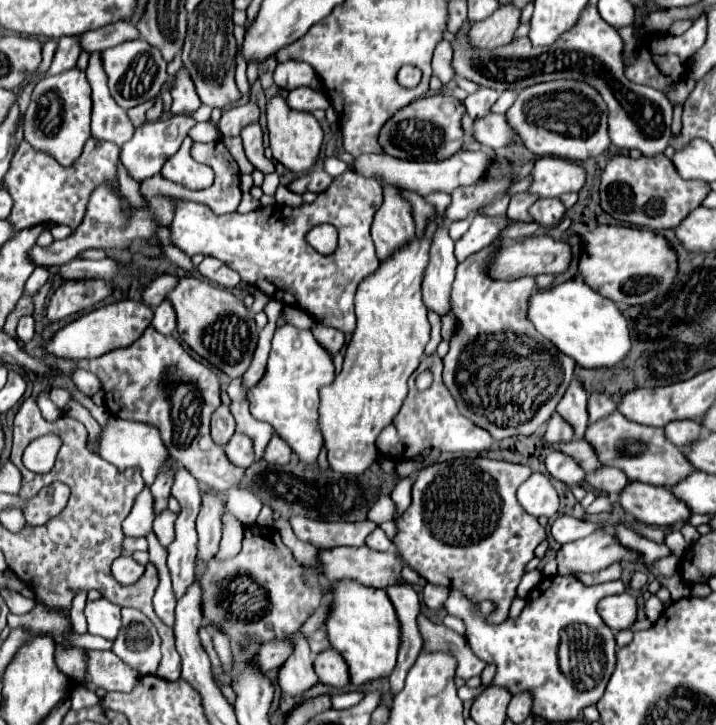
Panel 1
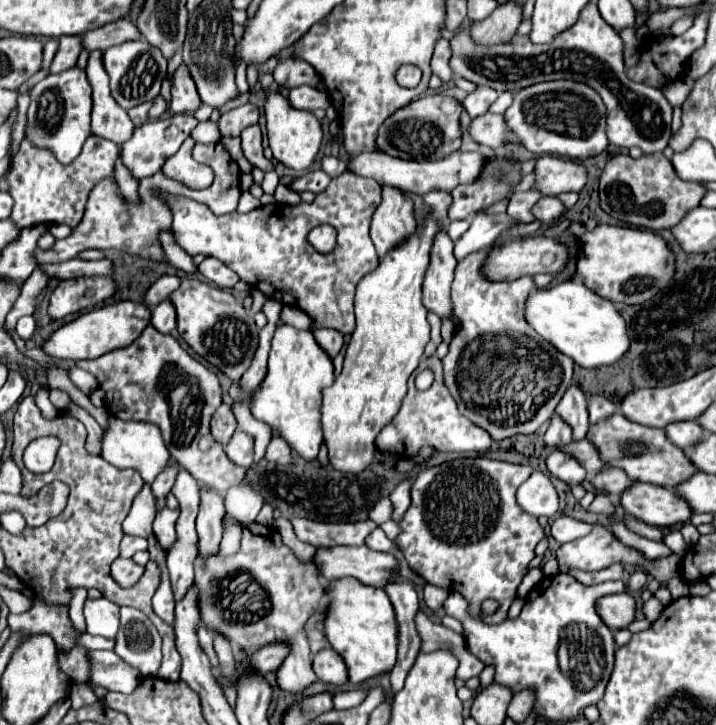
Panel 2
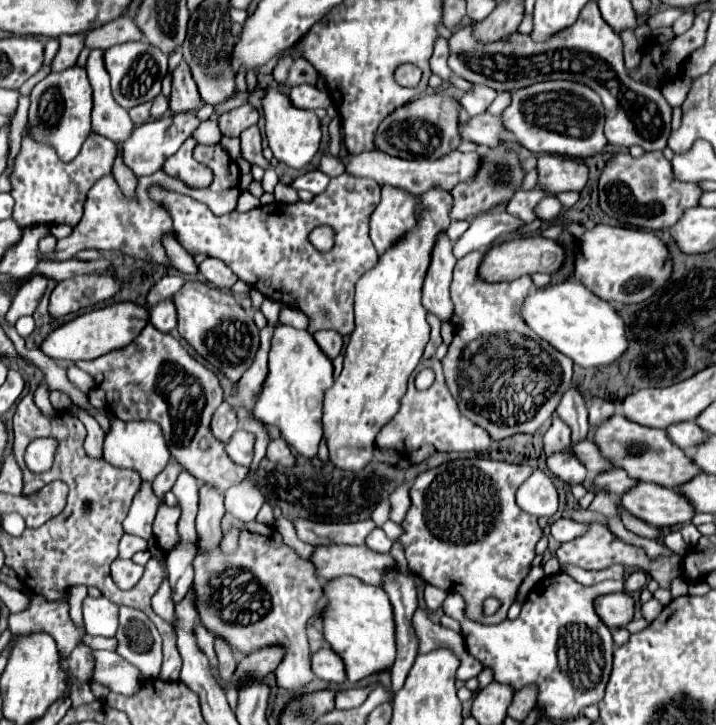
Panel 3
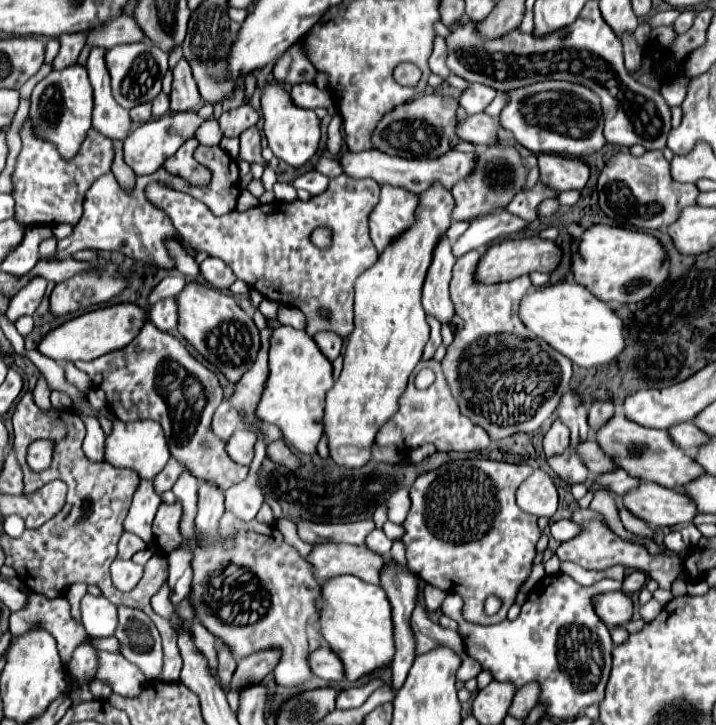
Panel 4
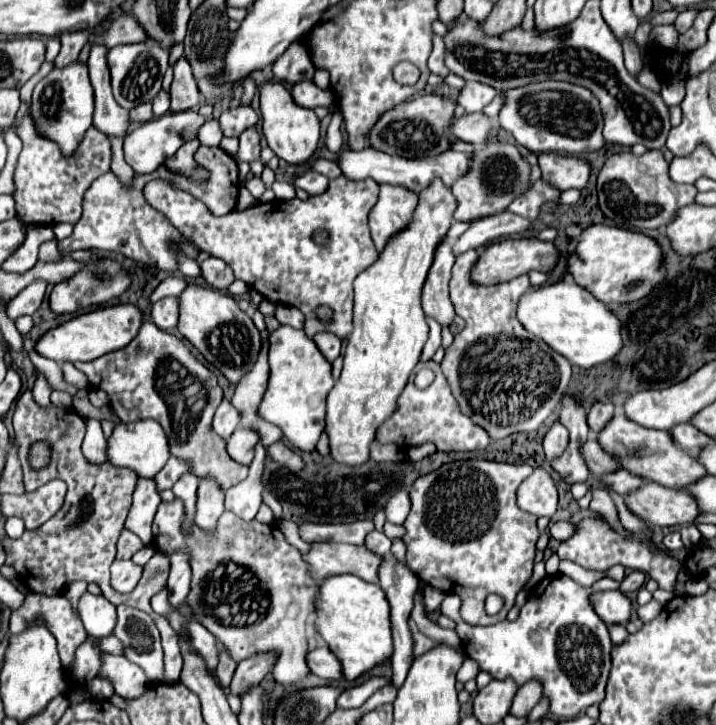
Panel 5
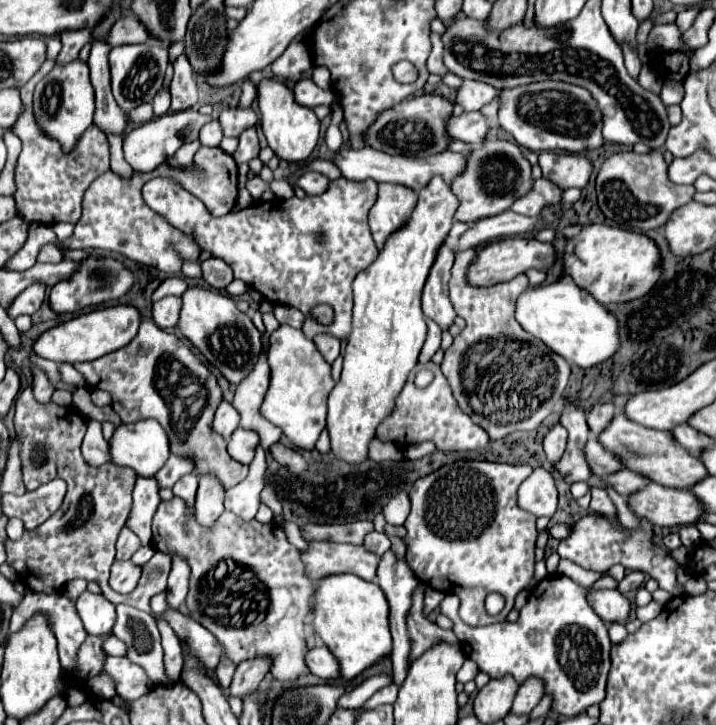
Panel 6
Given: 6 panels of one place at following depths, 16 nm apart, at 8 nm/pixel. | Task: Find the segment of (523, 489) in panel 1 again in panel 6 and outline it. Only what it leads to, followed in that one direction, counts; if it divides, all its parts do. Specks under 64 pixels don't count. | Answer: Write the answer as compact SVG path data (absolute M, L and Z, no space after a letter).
M536 468L518 490L518 506L534 516L552 516L556 512L558 492L554 478L548 470Z

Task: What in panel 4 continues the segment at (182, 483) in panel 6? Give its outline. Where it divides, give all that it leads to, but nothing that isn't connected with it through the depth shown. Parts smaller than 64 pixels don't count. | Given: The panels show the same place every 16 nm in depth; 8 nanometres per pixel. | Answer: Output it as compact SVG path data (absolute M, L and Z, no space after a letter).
M184 472L178 482L174 484L174 494L176 498L184 504L184 518L180 524L180 530L186 538L190 538L192 532L192 524L194 524L194 516L196 516L196 502L198 502L198 480L196 476Z

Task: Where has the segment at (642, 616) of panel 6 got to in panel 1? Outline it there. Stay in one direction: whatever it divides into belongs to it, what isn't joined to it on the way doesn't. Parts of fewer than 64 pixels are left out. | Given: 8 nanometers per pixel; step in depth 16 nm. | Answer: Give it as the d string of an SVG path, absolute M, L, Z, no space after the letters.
M652 596L650 600L646 600L646 604L644 604L644 612L646 612L646 618L650 622L656 622L662 610L664 610L664 606L662 606L662 602L656 596Z

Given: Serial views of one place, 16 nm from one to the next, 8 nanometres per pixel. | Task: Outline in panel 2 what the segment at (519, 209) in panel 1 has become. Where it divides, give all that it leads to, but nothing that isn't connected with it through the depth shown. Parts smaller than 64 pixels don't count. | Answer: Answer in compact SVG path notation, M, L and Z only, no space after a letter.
M528 190L528 192L516 192L510 202L508 202L508 214L524 220L524 222L534 222L534 214L532 214L532 206L542 198L540 192L536 190Z

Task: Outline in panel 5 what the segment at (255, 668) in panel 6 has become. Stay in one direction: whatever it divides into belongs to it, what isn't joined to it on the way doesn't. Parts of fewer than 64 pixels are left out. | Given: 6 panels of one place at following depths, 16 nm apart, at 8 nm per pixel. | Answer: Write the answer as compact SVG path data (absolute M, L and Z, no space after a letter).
M256 654L248 660L242 660L234 672L230 692L236 696L242 696L244 692L252 690L262 682L262 678L272 670L274 656L272 654Z

